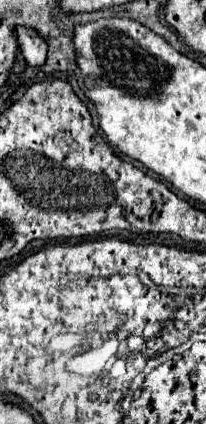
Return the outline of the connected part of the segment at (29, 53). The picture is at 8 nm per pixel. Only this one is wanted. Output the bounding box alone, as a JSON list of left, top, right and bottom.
[17,27,47,67]

